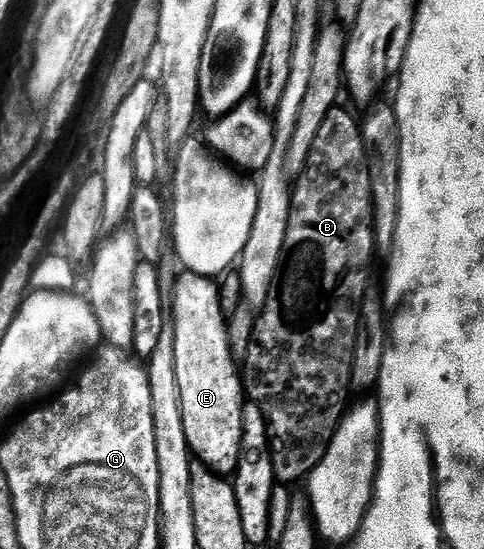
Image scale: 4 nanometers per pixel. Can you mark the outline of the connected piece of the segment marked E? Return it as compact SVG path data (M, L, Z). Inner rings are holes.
M185 270L178 278L171 296L171 327L175 342L175 382L179 384L179 402L183 414L183 430L187 434L190 453L212 472L226 478L237 470L241 456L241 409L243 407L243 380L234 367L228 346L227 318L221 312L221 293L208 276L196 276Z

